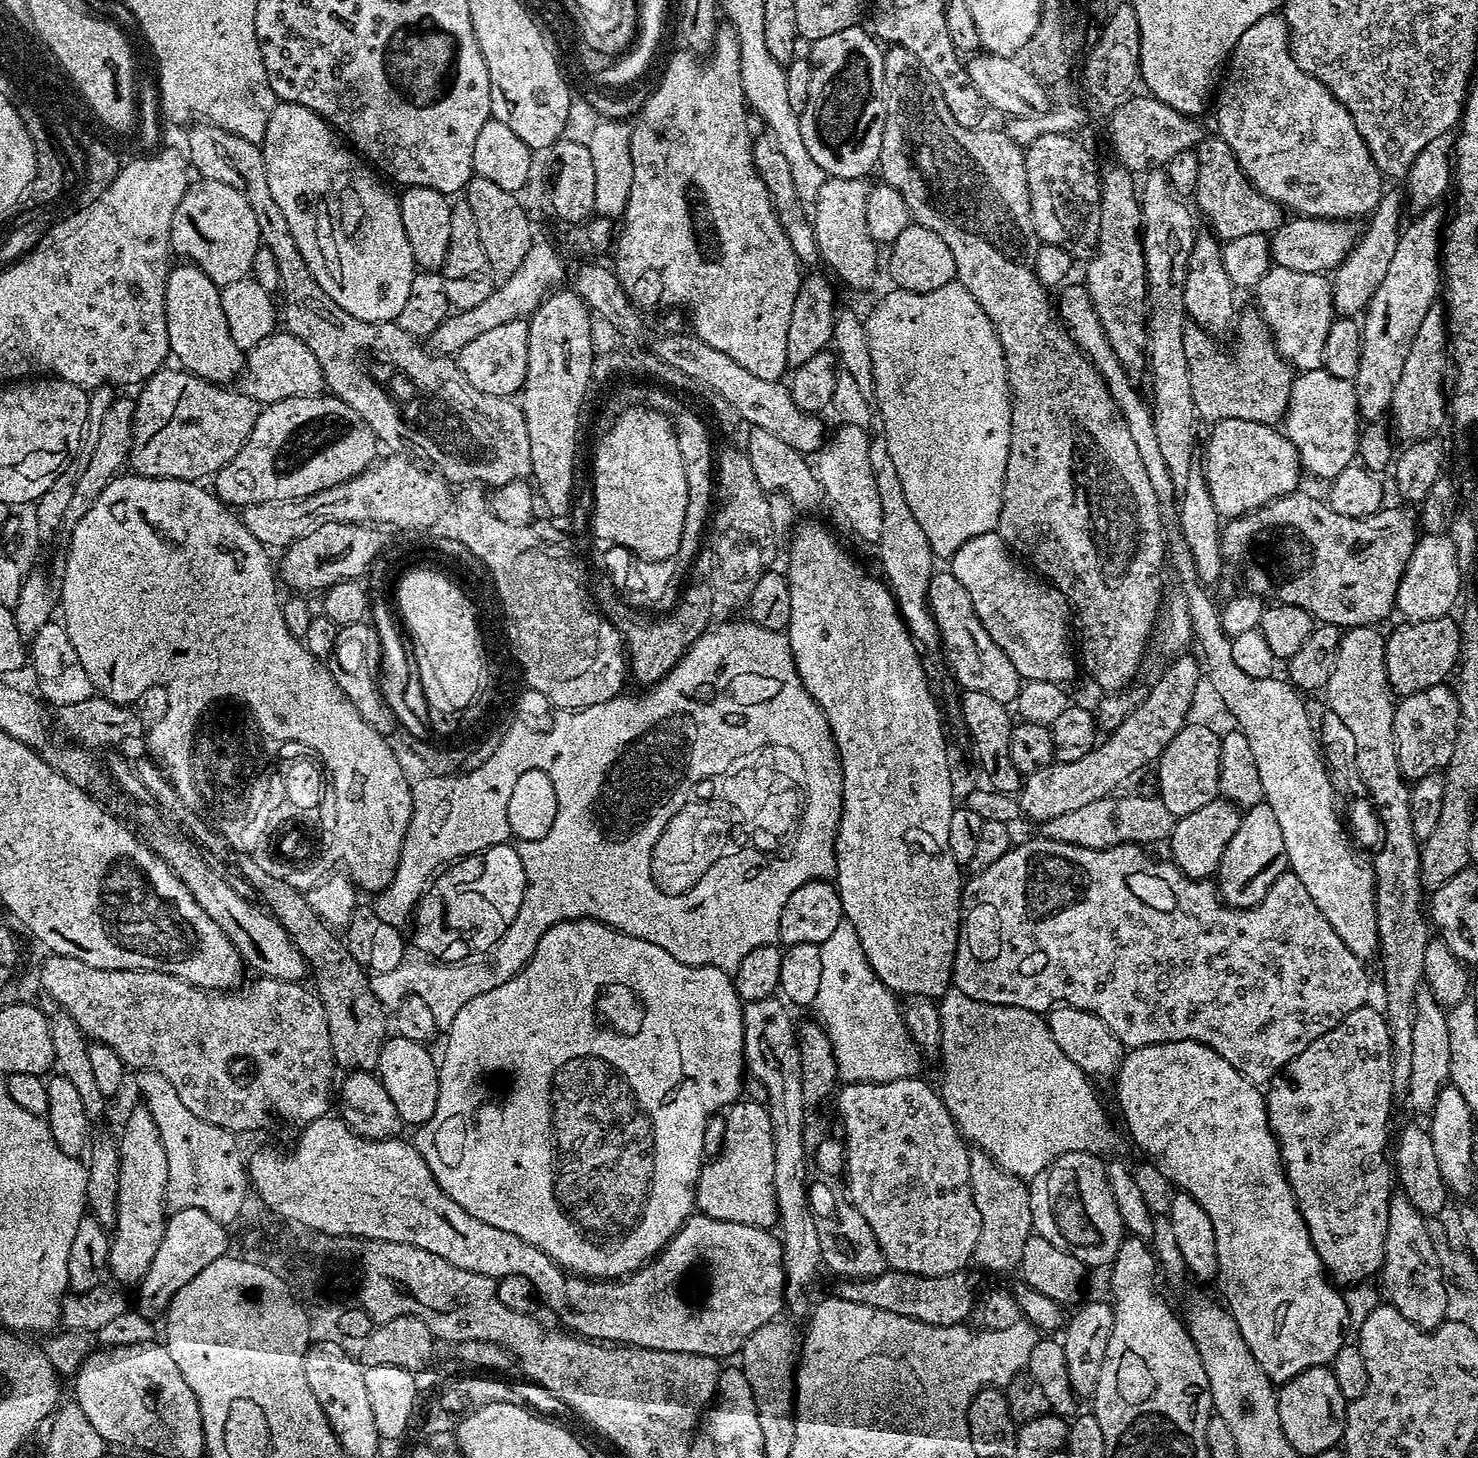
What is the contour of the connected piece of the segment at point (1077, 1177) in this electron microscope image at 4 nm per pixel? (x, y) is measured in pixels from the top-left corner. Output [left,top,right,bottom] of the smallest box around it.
[1028,1152,1126,1266]

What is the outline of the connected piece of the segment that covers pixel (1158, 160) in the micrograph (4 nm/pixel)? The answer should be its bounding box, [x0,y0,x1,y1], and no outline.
[1108,94,1206,174]

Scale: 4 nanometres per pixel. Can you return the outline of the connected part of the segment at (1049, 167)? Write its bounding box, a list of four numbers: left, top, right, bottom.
[1024,133,1102,254]

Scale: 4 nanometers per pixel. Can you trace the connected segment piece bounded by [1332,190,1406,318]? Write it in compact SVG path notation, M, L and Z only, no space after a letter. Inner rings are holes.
M1385 191L1376 209L1367 217L1368 225L1362 228L1348 256L1335 270L1332 305L1341 317L1352 318L1363 313L1370 300L1374 298L1378 286L1382 286L1382 278L1386 278L1386 270L1389 269L1390 261L1394 258L1394 250L1398 250L1398 238L1405 223L1404 212L1406 213L1405 193Z

